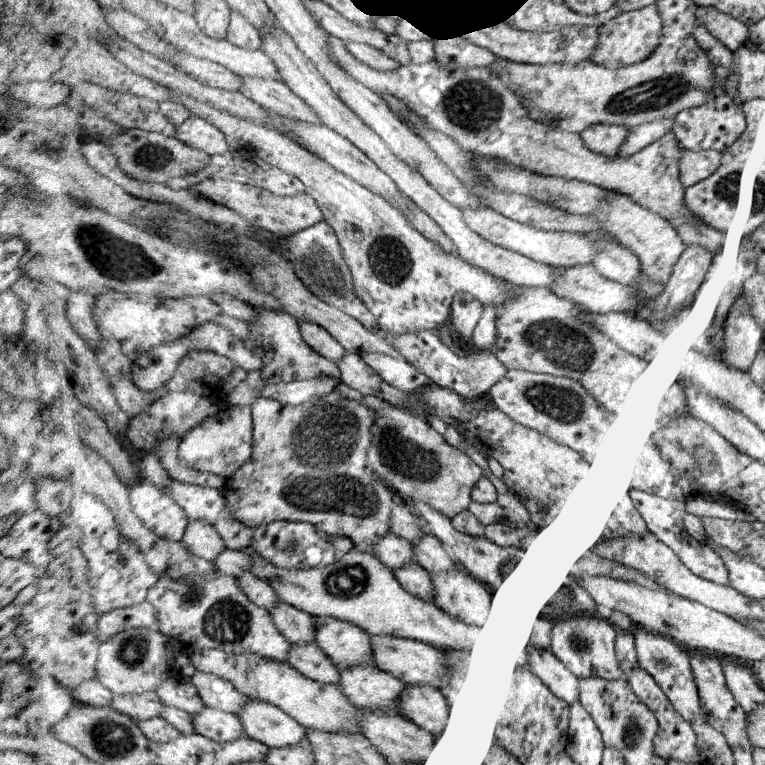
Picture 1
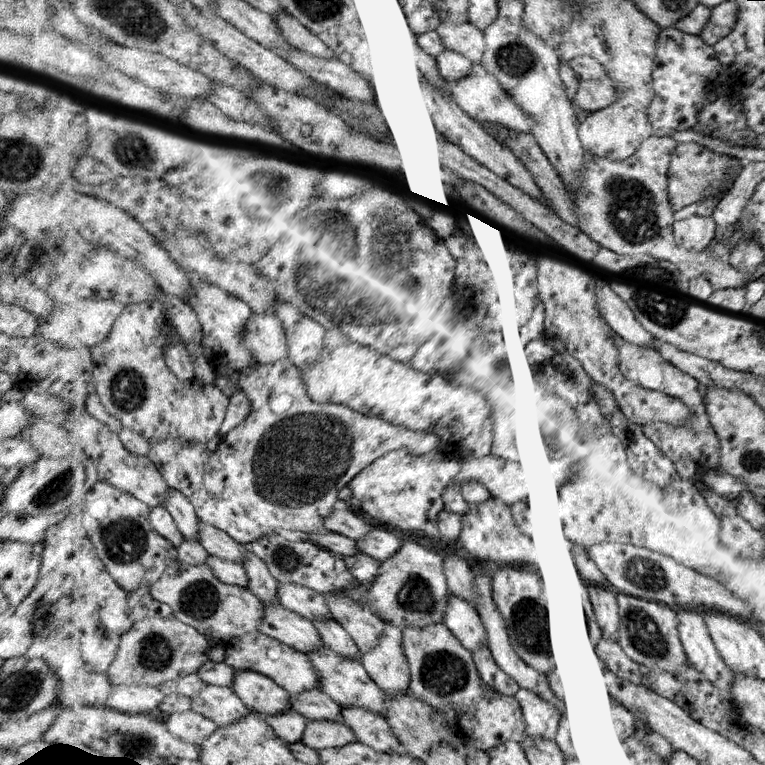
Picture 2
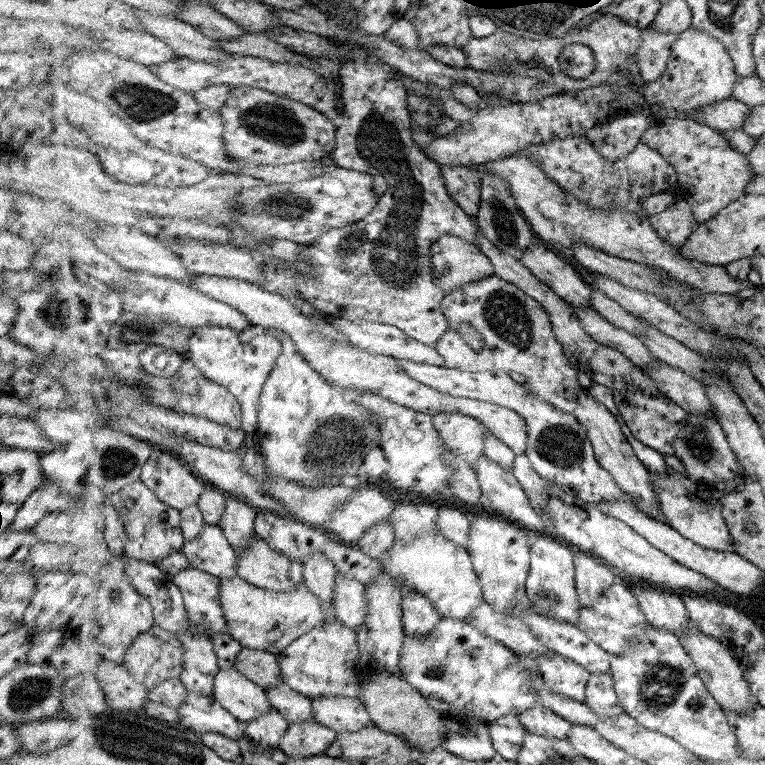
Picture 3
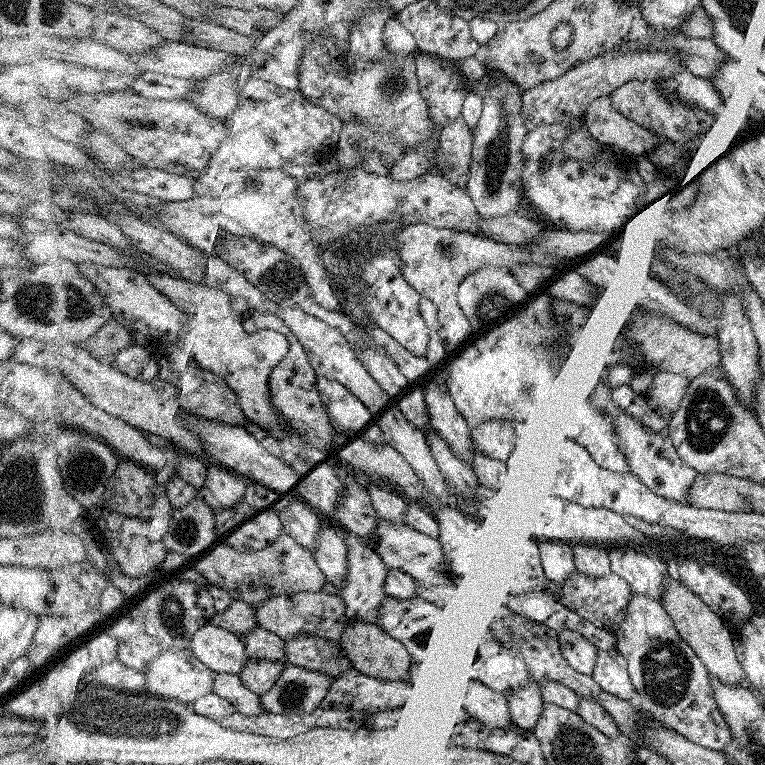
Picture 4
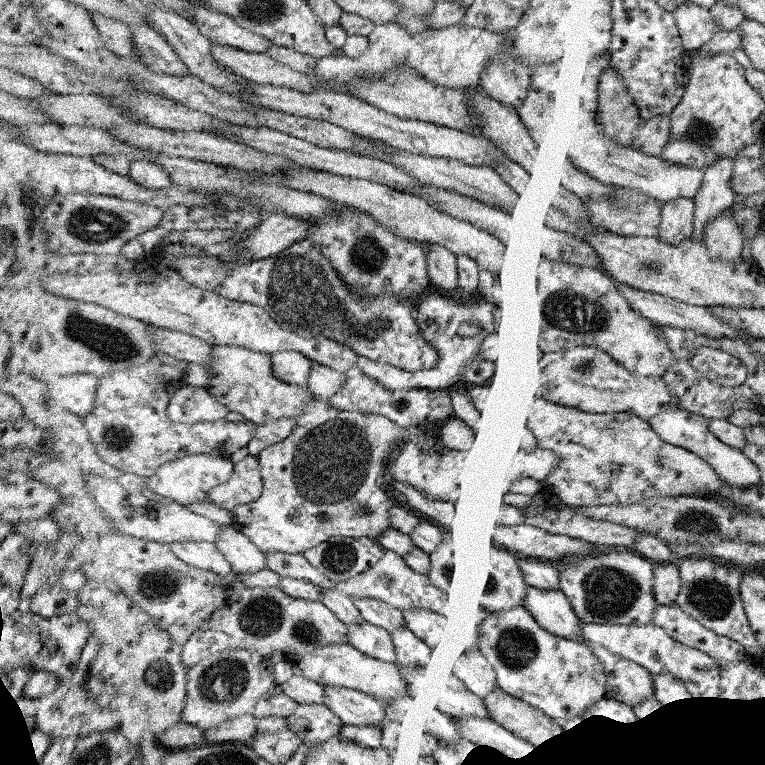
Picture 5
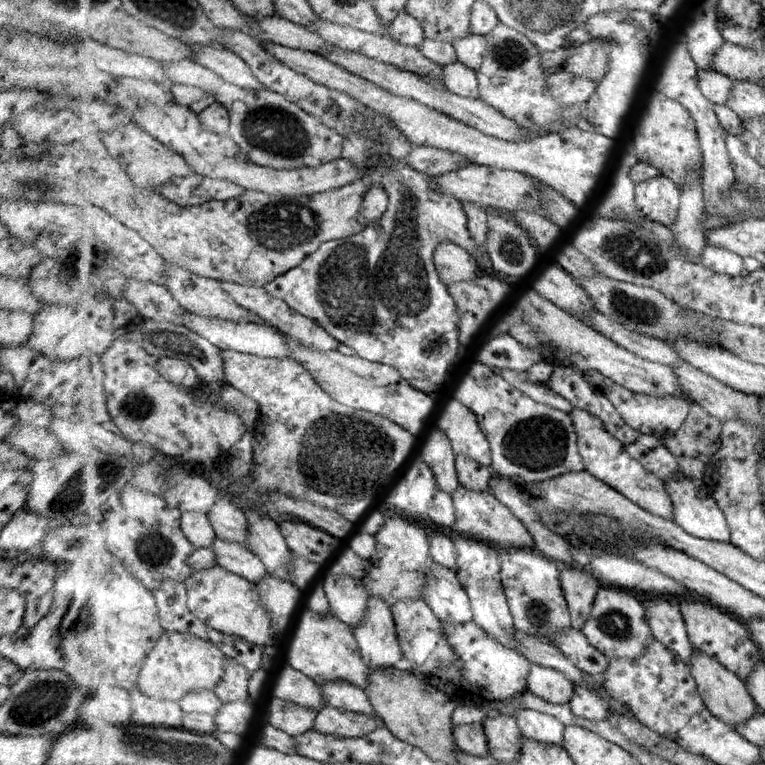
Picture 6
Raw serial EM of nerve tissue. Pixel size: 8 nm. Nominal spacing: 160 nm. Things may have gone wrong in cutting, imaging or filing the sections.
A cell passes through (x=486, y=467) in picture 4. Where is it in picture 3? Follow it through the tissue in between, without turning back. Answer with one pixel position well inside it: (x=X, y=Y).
(x=534, y=484)

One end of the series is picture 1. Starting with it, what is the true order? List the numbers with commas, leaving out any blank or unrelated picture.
1, 5, 2, 6, 3, 4

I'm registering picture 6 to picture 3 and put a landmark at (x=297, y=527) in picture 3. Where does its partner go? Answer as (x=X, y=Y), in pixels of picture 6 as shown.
(x=316, y=522)

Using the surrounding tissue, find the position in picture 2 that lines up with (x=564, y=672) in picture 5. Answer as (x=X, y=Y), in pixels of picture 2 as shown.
(x=481, y=712)

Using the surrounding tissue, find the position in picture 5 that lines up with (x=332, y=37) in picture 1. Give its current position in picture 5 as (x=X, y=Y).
(x=278, y=58)

